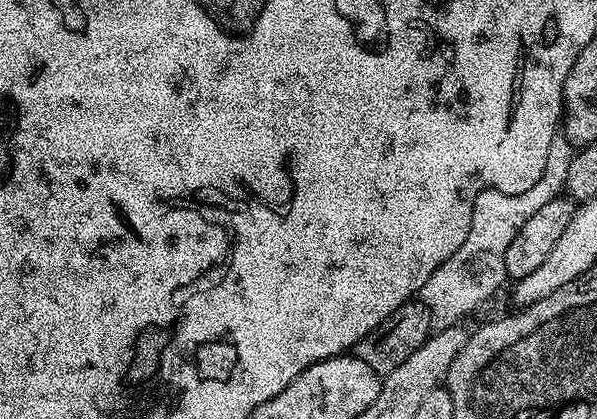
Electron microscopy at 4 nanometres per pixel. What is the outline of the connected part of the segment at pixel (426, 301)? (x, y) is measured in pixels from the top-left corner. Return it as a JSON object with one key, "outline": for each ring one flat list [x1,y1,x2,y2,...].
{"outline":[[556,138,549,146,545,174,541,174,541,178,537,178,537,183,530,190,525,190,521,194,505,194,498,192,495,188,486,188,484,192,478,192,473,206,473,222,469,226,469,234,465,234,465,242,461,242,461,246,457,246,457,254,453,254,448,260,441,262,441,266,437,266,437,270,433,270,429,282,425,282,425,286,418,294,418,299,430,310,431,319,436,329,450,328,463,322,470,312,481,307,502,286,503,280,508,279,503,255,505,250,509,250,509,242,513,242,517,230,521,226,525,226,525,222,529,222,529,218,533,218,533,214,537,214,537,210,541,210,541,206,545,206,545,202,556,199,564,191,572,155,573,146,569,141,565,138]]}

